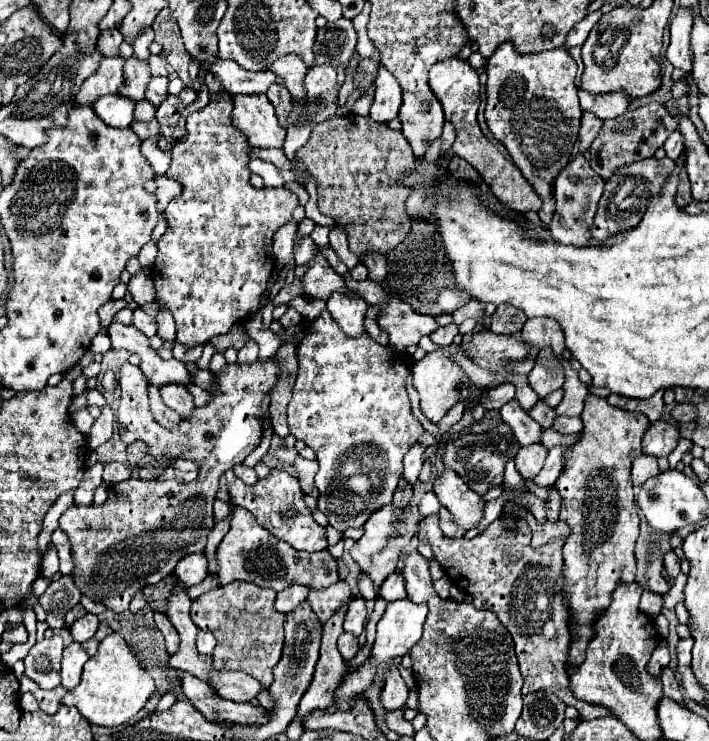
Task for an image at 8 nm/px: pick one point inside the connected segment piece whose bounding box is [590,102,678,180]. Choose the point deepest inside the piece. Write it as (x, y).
(636, 135)

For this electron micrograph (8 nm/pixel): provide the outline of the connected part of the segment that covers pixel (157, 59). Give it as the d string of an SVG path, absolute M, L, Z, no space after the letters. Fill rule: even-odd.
M152 55L149 59L149 65L152 76L167 76L166 64L163 60L164 56Z

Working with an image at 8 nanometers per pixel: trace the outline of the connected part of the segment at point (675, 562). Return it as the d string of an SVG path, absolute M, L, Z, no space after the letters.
M668 550L666 556L664 556L664 570L670 578L676 578L680 574L680 560L678 556L674 554L674 550Z

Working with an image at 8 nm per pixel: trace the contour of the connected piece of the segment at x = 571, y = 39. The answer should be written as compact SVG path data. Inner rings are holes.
M600 10L598 12L592 12L592 14L588 14L582 22L578 22L572 30L570 30L570 34L568 34L568 38L566 38L566 48L572 48L572 46L582 46L584 44L584 40L588 38L588 34L590 34L590 30L594 28L594 24L600 20Z

